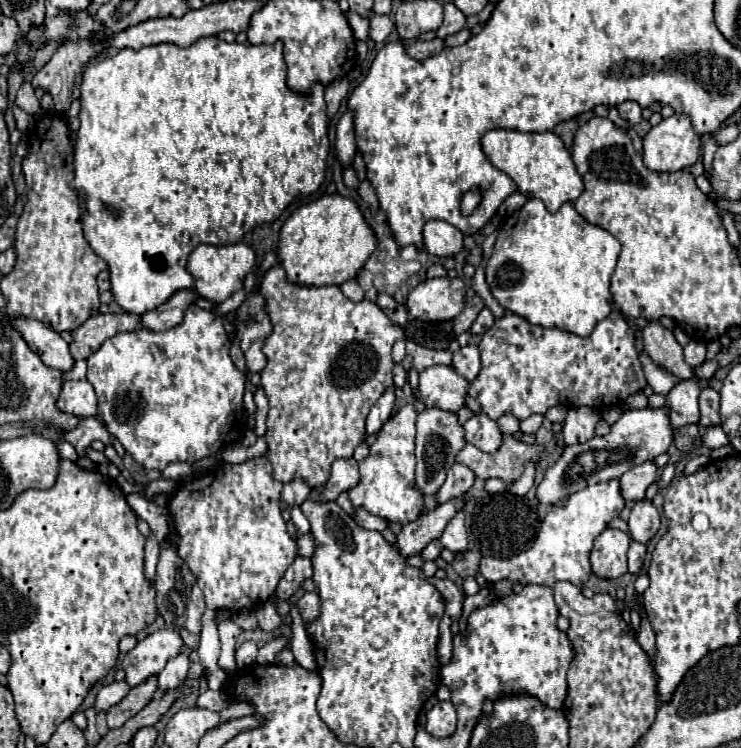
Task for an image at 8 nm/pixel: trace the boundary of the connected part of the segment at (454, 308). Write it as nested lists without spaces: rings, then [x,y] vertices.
[[[431,278],[419,282],[407,296],[409,314],[425,322],[453,320],[465,304],[461,278]]]

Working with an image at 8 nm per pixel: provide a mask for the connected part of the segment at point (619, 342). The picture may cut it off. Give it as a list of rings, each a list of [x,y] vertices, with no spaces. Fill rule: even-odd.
[[[613,310],[601,320],[587,338],[559,328],[533,326],[521,316],[505,314],[483,334],[479,342],[479,350],[481,348],[481,372],[471,382],[469,396],[473,396],[493,420],[503,414],[525,420],[531,414],[545,414],[557,404],[603,410],[623,404],[619,400],[647,386],[633,328],[627,326],[619,310]]]

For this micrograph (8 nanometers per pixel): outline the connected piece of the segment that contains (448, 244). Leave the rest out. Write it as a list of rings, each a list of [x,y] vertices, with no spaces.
[[[429,220],[423,226],[423,246],[433,256],[453,256],[463,248],[463,234],[443,220]]]

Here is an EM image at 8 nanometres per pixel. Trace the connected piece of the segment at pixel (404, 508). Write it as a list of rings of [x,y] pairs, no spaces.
[[[407,404],[383,424],[369,446],[369,456],[359,464],[361,482],[349,490],[353,506],[363,506],[371,514],[399,524],[407,524],[419,516],[423,496],[411,488],[415,478],[415,418],[415,408]]]

